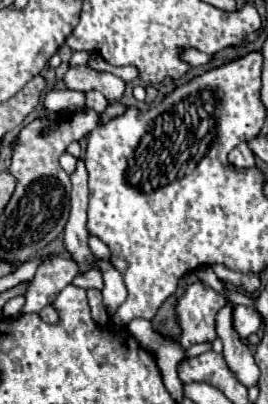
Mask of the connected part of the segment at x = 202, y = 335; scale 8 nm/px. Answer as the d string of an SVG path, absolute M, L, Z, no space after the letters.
M197 281L179 299L177 313L181 323L181 347L189 349L195 343L213 341L215 335L215 315L225 305L225 297L213 287Z

